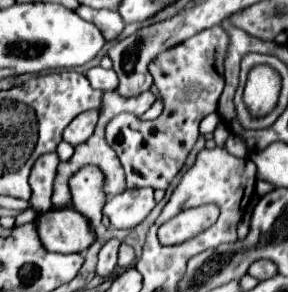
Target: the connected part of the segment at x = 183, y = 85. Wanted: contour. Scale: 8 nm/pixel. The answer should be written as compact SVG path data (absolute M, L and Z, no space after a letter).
M216 25L196 33L176 47L162 51L152 63L150 73L164 103L162 115L152 121L140 121L131 113L120 113L106 125L106 141L120 157L126 171L128 189L152 187L166 189L180 173L196 139L200 121L214 113L224 89L224 57L228 51L228 33Z

